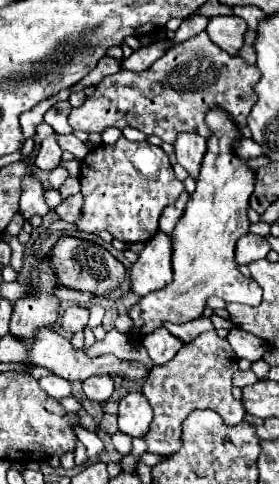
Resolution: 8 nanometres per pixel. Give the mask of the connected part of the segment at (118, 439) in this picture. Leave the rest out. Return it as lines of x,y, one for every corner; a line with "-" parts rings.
120,431
112,435
112,443
114,443
114,447
116,447
116,451
120,455
128,455
132,451
132,437
128,437
128,435
120,433

